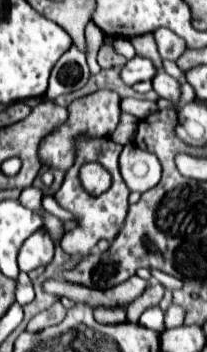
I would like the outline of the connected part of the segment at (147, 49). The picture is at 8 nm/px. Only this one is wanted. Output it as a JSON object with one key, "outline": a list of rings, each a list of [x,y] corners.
{"outline":[[[147,33],[147,37],[135,37],[135,41],[131,41],[131,43],[133,43],[133,47],[135,47],[139,57],[147,57],[147,59],[155,61],[157,69],[161,69],[161,57],[157,53],[157,45],[155,45],[155,37],[153,35]]]}

